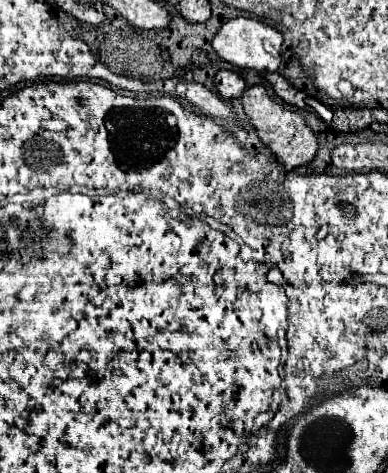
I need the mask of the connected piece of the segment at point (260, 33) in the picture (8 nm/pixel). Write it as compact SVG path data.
M245 16L227 20L213 38L213 48L225 62L241 70L257 70L257 72L275 72L279 68L281 44L283 44L283 34L275 26Z

